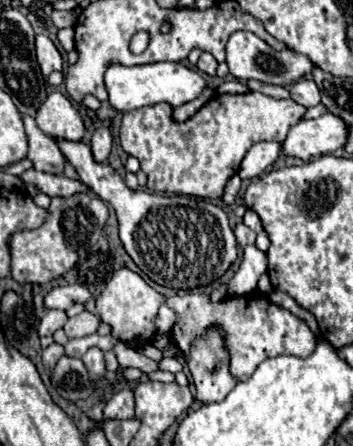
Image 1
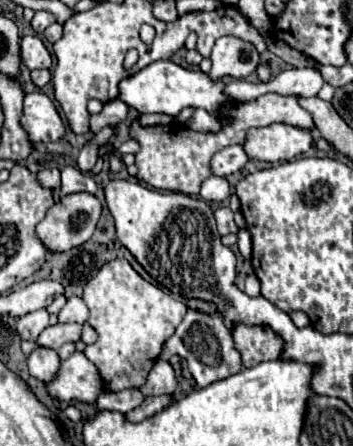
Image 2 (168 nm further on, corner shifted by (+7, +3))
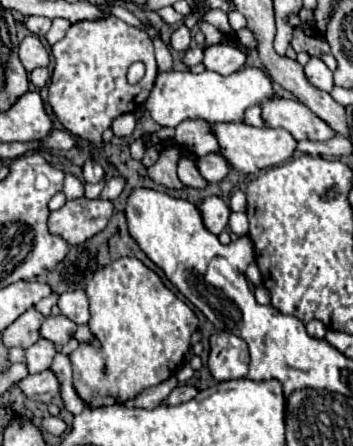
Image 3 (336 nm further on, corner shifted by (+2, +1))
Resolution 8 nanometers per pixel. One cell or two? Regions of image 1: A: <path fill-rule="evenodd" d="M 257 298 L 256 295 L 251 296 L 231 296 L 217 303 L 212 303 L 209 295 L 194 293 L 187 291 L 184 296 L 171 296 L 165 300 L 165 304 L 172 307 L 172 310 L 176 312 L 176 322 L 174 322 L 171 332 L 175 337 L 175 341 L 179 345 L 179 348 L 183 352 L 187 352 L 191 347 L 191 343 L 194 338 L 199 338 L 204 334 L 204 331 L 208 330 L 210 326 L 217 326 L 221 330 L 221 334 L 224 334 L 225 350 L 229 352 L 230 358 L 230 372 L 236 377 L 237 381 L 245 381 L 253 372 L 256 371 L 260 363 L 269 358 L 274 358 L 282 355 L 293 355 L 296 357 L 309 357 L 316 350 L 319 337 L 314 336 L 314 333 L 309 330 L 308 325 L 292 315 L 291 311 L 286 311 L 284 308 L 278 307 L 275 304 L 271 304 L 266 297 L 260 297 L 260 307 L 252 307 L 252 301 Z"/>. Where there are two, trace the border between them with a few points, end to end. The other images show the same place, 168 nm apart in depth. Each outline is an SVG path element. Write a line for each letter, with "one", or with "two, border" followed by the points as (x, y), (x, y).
A: one

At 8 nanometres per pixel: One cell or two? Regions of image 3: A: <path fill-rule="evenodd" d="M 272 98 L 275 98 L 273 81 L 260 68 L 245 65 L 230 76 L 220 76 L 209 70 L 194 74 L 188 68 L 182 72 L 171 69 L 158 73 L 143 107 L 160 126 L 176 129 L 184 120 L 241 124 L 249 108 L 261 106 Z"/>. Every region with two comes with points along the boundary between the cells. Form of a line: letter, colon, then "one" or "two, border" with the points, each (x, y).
A: one

